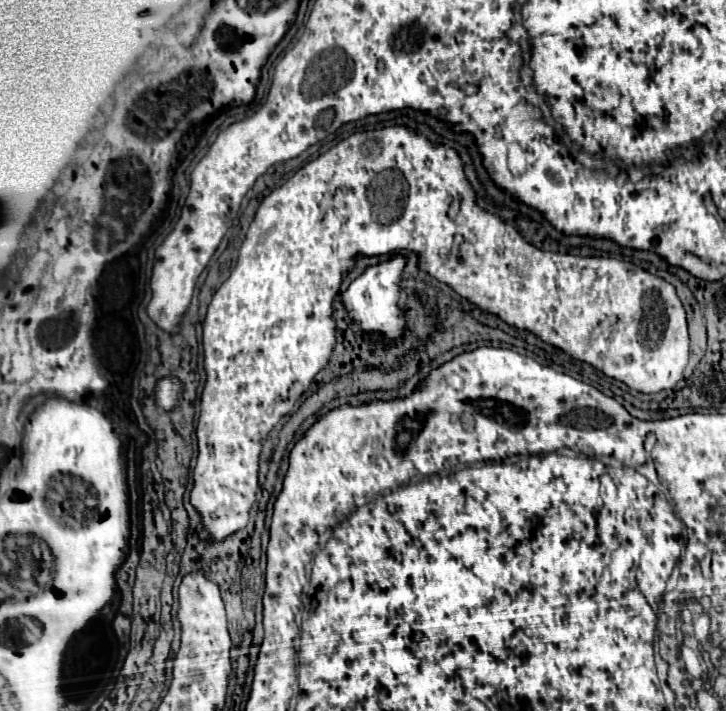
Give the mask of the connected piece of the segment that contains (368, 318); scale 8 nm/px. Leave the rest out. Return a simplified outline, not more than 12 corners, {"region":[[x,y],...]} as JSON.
{"region":[[404,258],[366,268],[342,300],[352,330],[402,334]]}

